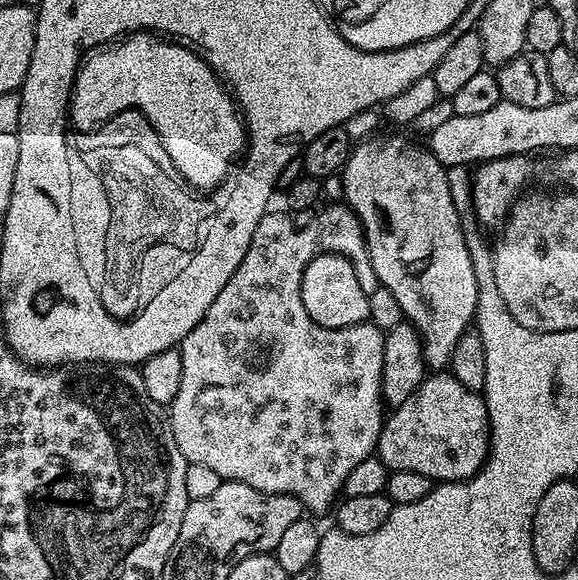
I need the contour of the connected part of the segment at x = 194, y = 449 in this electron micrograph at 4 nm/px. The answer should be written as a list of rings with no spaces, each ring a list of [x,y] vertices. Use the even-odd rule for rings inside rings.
[[[341,206],[341,208],[332,208],[329,212],[323,212],[323,210],[317,211],[315,218],[311,221],[310,225],[302,229],[295,228],[291,215],[285,214],[285,216],[283,216],[280,212],[272,211],[273,210],[265,211],[262,222],[258,222],[258,230],[254,230],[254,238],[250,238],[250,250],[246,250],[246,258],[242,258],[242,266],[238,266],[238,270],[234,270],[230,282],[226,282],[226,286],[222,286],[222,294],[218,294],[218,298],[214,298],[214,302],[210,306],[210,310],[206,310],[202,322],[198,322],[198,326],[194,326],[194,330],[190,330],[190,334],[186,334],[186,338],[178,346],[180,349],[180,357],[182,358],[182,386],[178,386],[178,394],[174,398],[172,405],[170,405],[170,423],[172,426],[172,433],[174,434],[174,442],[178,442],[178,450],[182,450],[182,454],[186,457],[189,464],[206,466],[210,470],[215,470],[215,472],[220,475],[221,481],[233,480],[234,482],[246,482],[246,486],[254,486],[254,490],[262,490],[266,494],[290,494],[294,498],[298,498],[300,503],[304,505],[309,513],[324,512],[328,507],[329,511],[329,509],[337,503],[341,493],[343,493],[346,474],[350,474],[350,470],[354,470],[354,466],[358,466],[358,462],[362,462],[368,456],[371,456],[376,452],[376,444],[380,440],[380,430],[386,419],[386,405],[384,403],[384,397],[380,394],[380,391],[382,390],[382,346],[384,345],[384,332],[371,322],[346,326],[345,328],[323,328],[322,326],[318,326],[318,322],[314,322],[310,318],[310,314],[306,314],[306,306],[302,306],[302,298],[300,297],[302,274],[305,273],[305,268],[309,262],[320,251],[320,246],[330,246],[333,245],[330,243],[338,242],[342,244],[342,246],[340,246],[341,255],[347,257],[357,271],[371,271],[368,244],[365,242],[365,234],[362,230],[359,218],[352,213],[352,209],[347,206]]]

